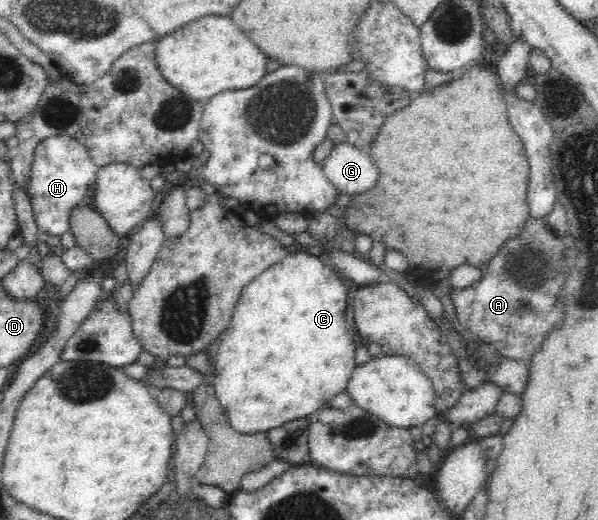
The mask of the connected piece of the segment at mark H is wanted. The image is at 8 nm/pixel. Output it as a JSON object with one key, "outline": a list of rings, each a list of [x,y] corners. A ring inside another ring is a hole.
{"outline":[[[66,135],[43,138],[34,150],[34,160],[30,168],[29,189],[26,190],[38,230],[47,236],[61,237],[69,231],[69,212],[74,205],[87,200],[88,189],[97,180],[99,166],[88,154],[88,149],[74,137]]]}

